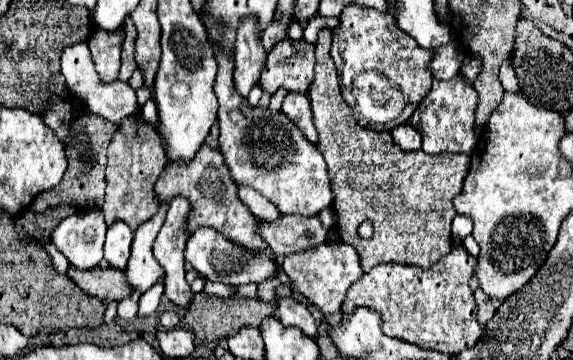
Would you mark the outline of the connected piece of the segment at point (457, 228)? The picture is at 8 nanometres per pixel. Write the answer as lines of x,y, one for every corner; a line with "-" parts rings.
455,215
451,233
453,233
453,237
455,237
457,241
463,241
467,235
471,235
471,229
473,229
473,221
471,221
469,217
465,217
465,215

